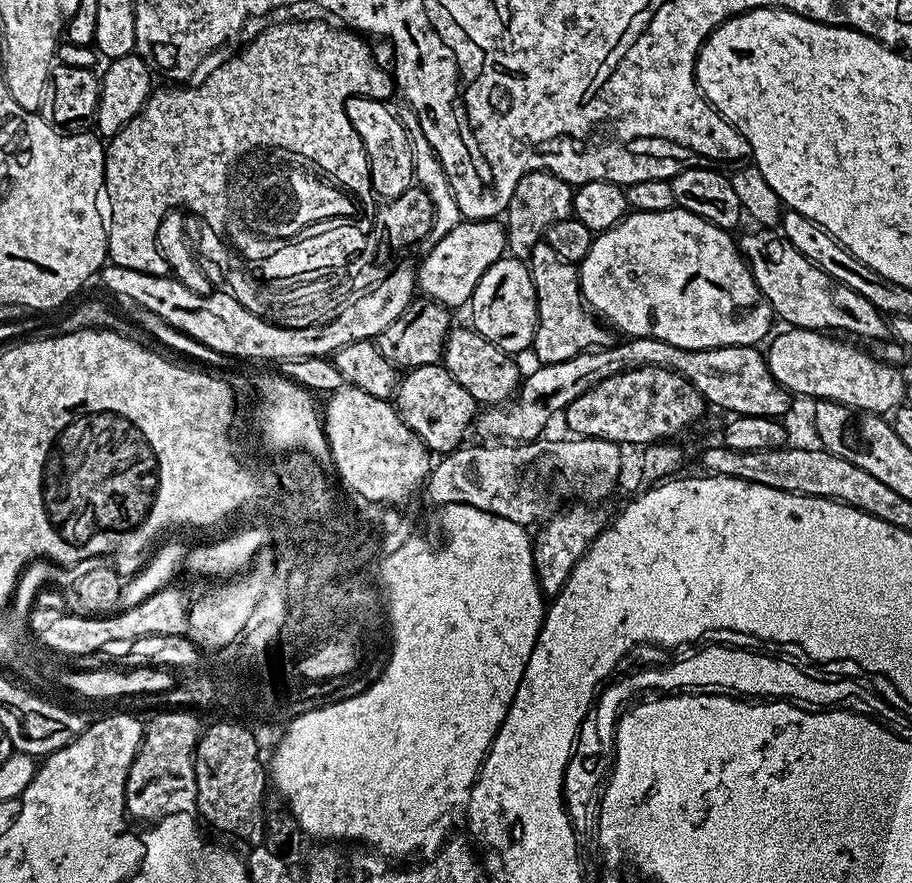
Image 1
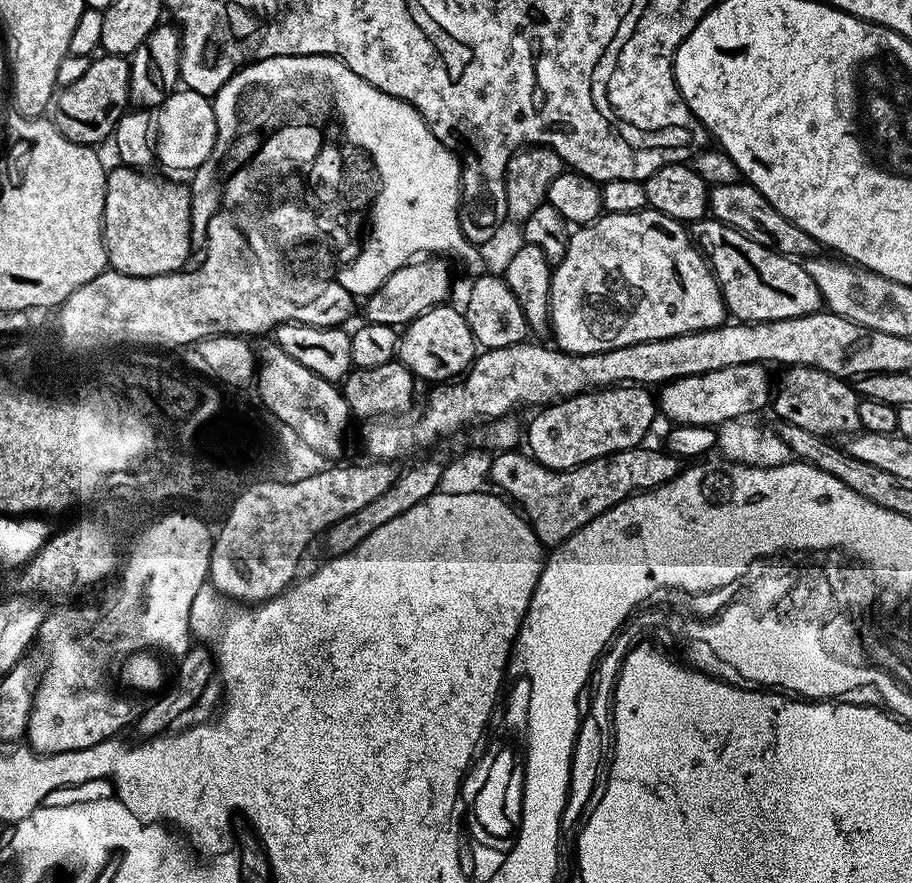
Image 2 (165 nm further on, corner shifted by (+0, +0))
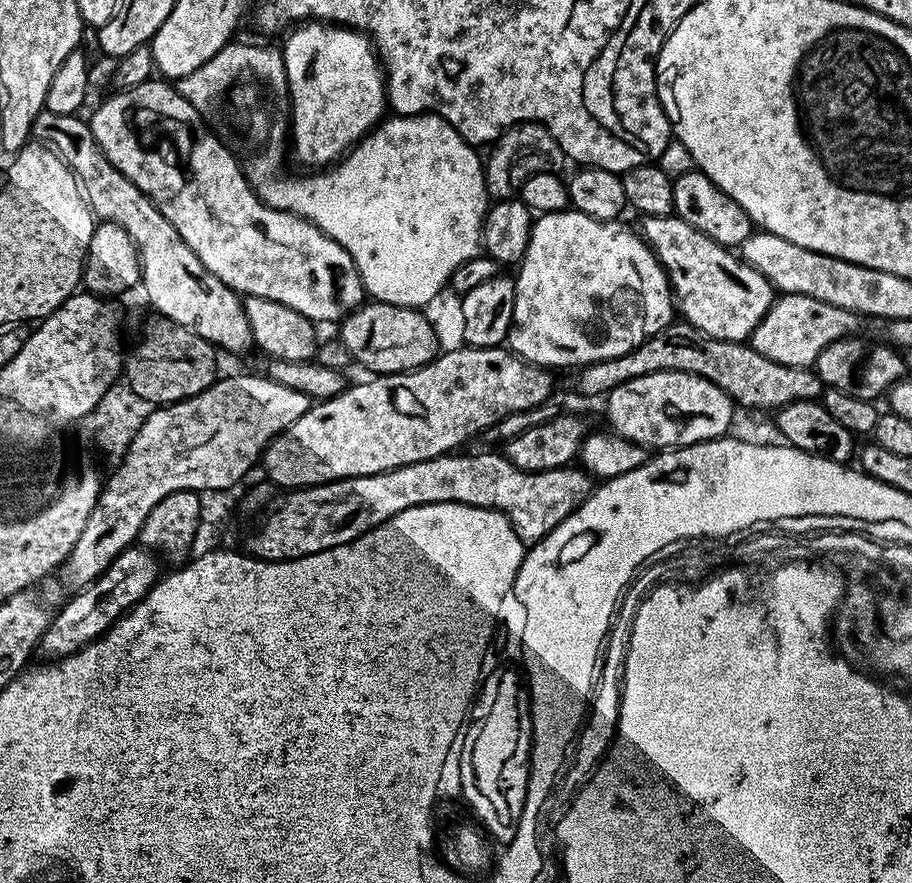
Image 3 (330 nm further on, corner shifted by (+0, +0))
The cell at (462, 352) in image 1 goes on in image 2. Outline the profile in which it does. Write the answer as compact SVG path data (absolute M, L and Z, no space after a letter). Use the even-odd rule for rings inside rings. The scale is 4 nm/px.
M451 303L439 304L436 308L431 308L422 313L418 318L414 318L408 324L403 325L398 336L398 360L405 364L421 381L436 380L432 382L452 382L463 377L475 363L478 355L478 345L472 336L472 331L468 325L467 315L456 308L451 308Z

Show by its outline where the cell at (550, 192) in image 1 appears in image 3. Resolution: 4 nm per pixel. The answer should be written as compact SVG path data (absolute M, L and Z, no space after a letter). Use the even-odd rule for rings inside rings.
M535 122L515 124L513 128L506 129L491 145L490 151L492 153L483 161L484 184L493 201L513 199L534 174L559 173L560 167L566 164L562 146L558 146L548 128Z

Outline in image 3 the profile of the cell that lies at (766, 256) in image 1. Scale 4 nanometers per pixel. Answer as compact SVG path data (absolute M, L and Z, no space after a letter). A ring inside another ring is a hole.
M677 216L643 217L642 235L668 273L675 303L687 323L700 332L723 340L747 341L772 308L774 289L765 276L733 249L714 242L702 230Z

